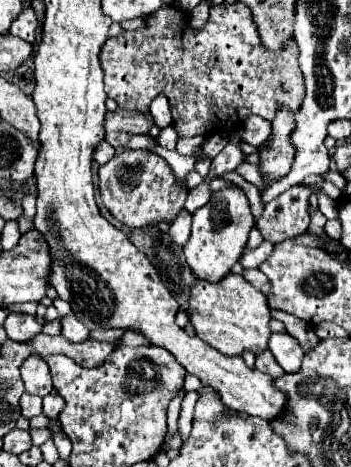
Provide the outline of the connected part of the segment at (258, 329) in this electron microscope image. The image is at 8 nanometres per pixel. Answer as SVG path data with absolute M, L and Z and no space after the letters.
M227 273L217 283L195 279L187 313L197 335L225 355L241 355L247 349L261 353L267 349L271 335L269 305L265 295L257 291L249 281L245 281L243 275Z

